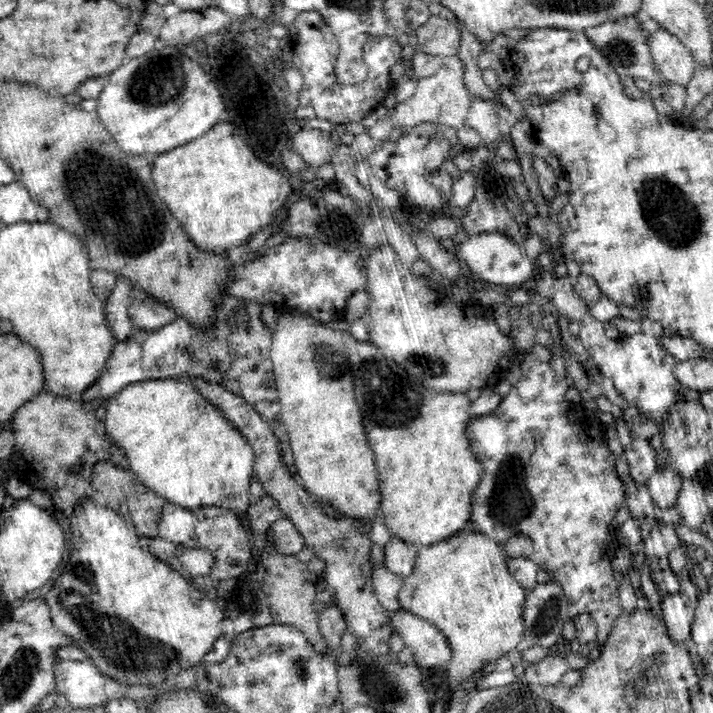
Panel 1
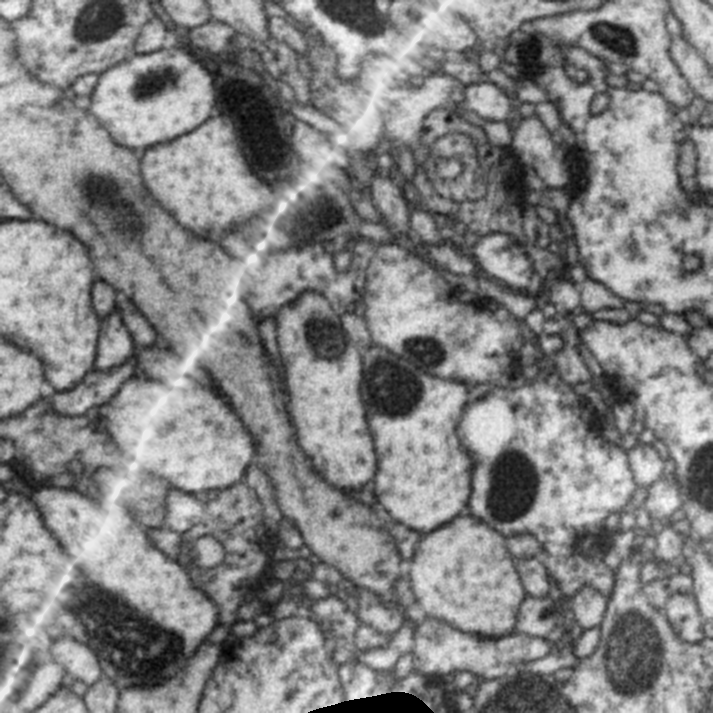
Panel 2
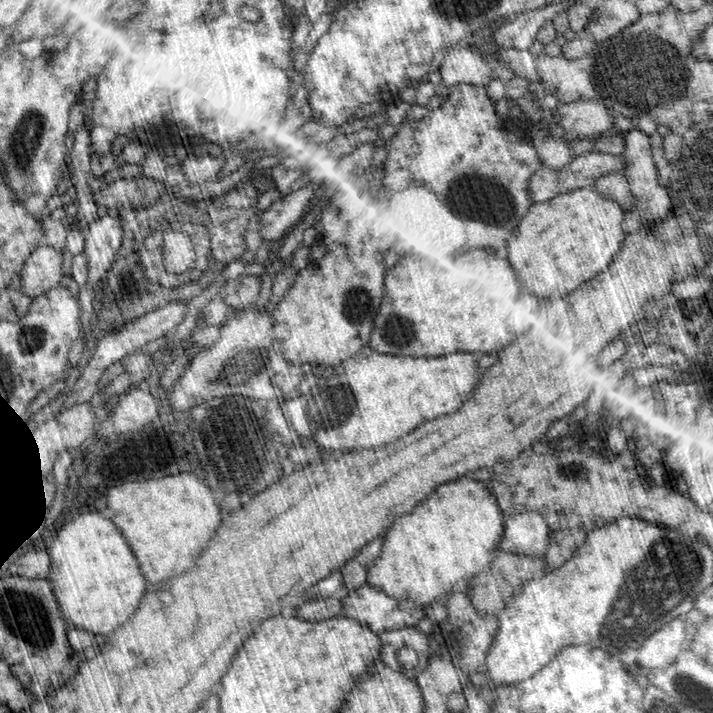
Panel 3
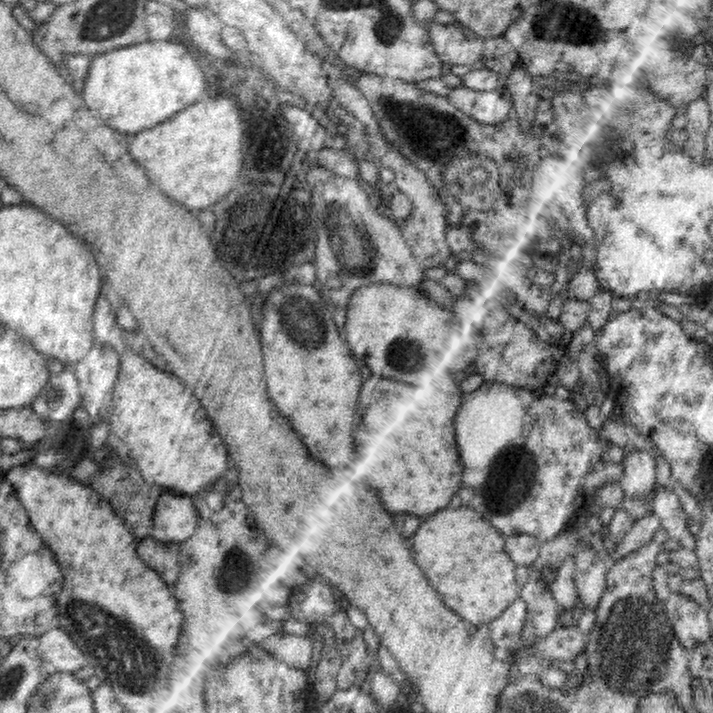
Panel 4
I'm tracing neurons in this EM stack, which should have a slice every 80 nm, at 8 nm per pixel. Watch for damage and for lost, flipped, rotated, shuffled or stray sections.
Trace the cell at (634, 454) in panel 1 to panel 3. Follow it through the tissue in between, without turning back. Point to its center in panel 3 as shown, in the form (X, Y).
(460, 65)

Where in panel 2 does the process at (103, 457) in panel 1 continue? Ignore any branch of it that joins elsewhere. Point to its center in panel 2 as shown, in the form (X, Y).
(45, 443)

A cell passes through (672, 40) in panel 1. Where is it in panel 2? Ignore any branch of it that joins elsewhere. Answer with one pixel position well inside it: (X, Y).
(692, 67)

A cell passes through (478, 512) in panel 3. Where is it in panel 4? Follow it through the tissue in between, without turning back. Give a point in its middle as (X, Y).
(169, 436)

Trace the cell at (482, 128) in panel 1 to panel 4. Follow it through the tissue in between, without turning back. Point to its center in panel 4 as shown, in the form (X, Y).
(490, 108)

